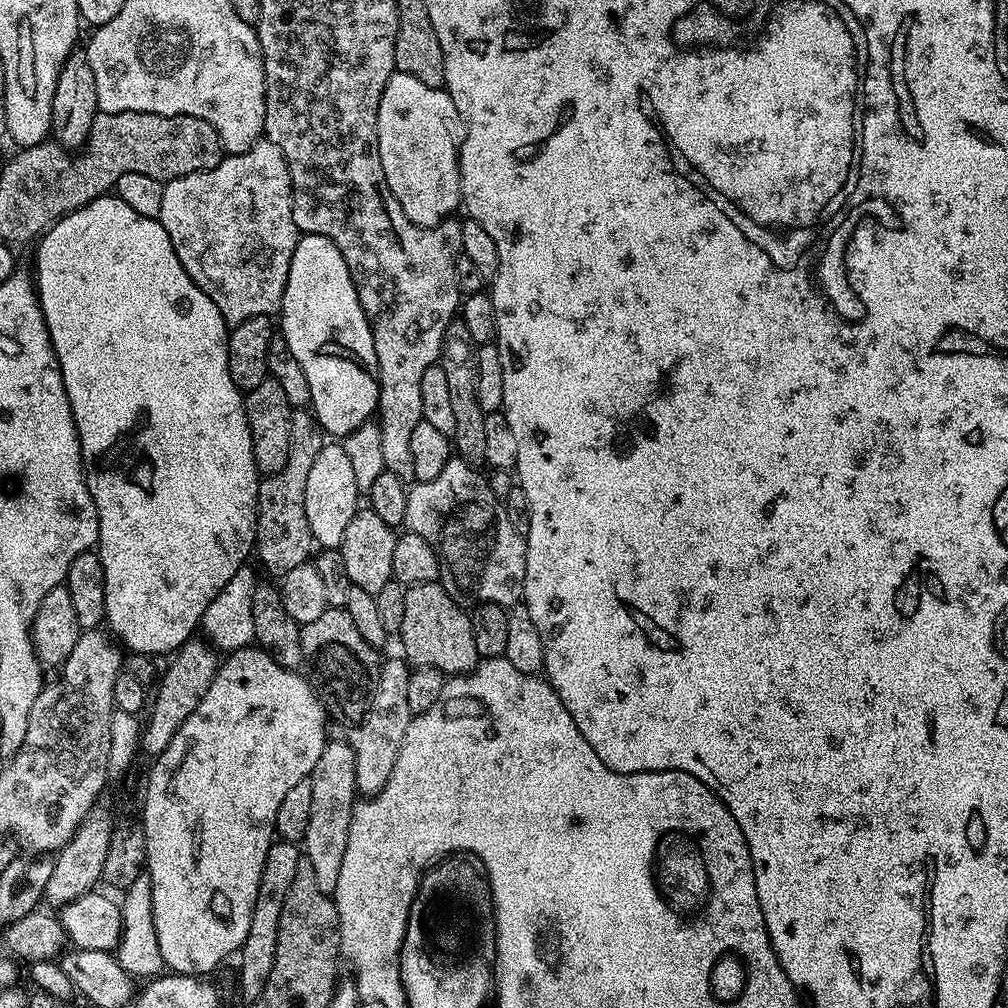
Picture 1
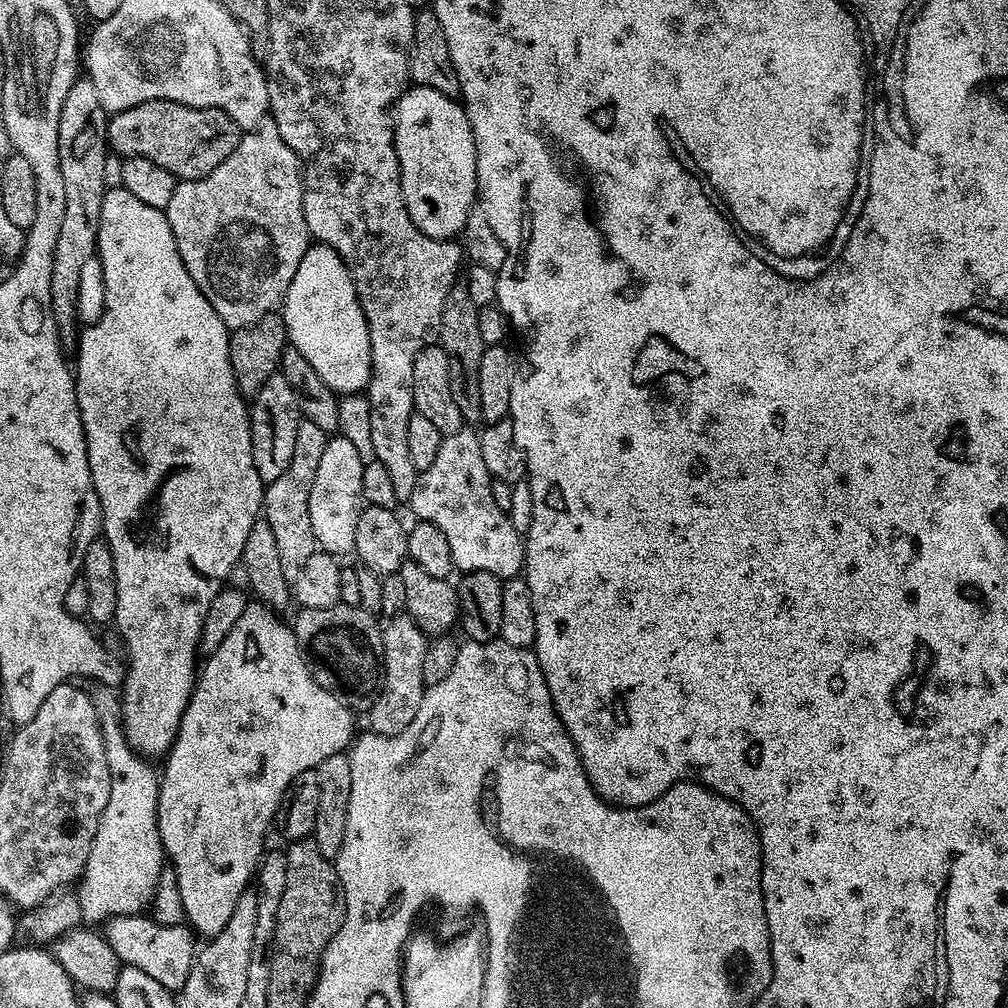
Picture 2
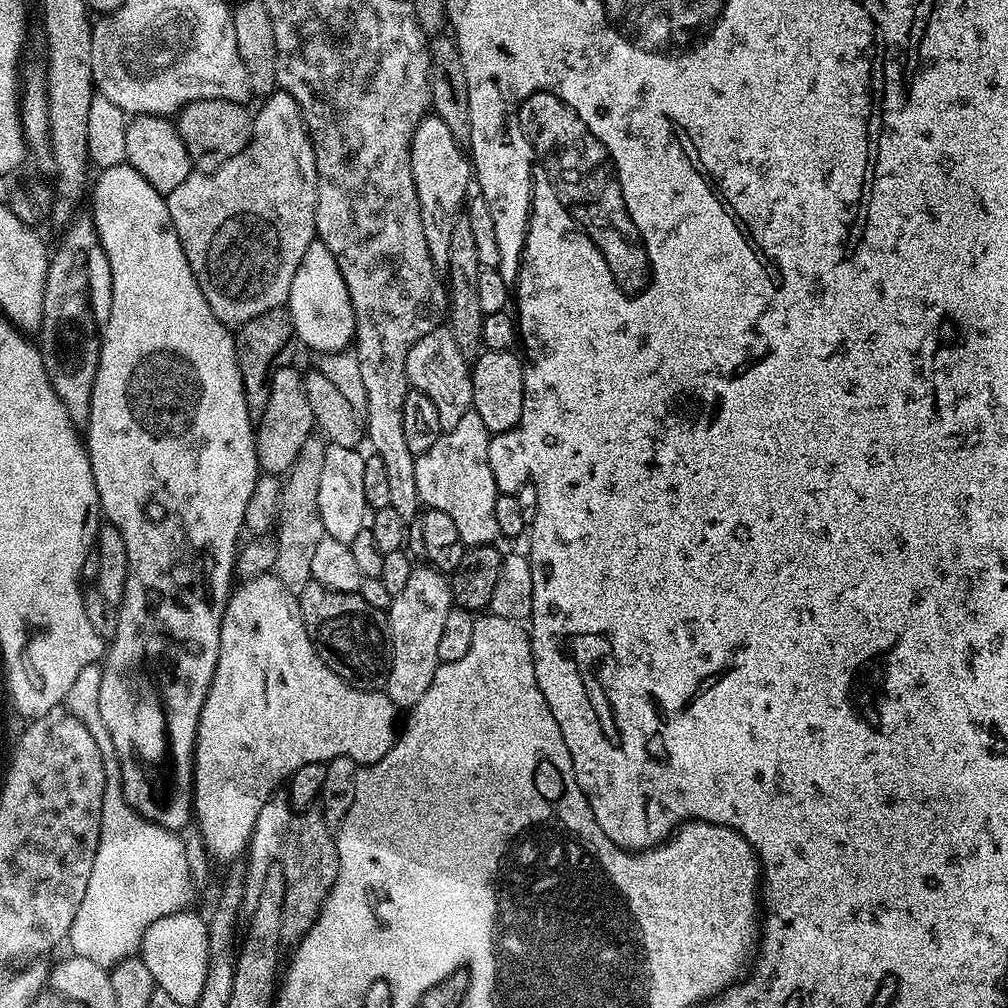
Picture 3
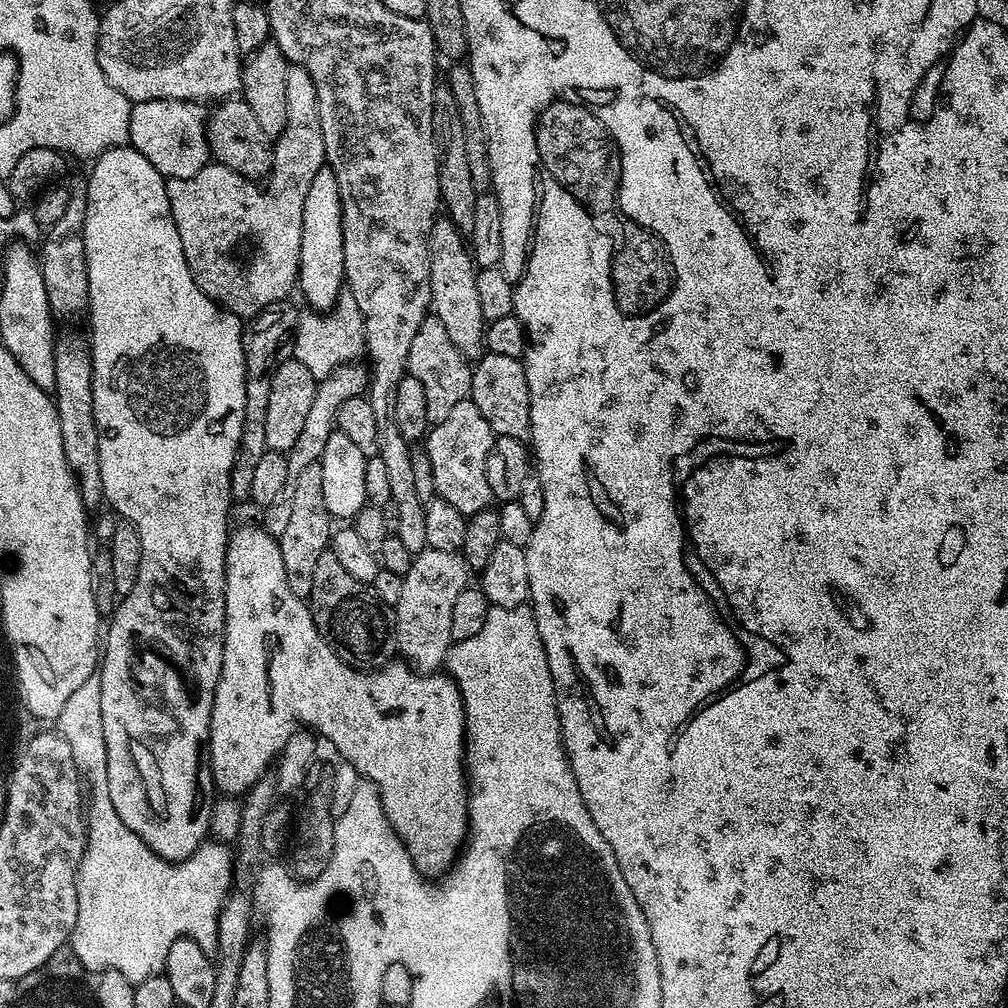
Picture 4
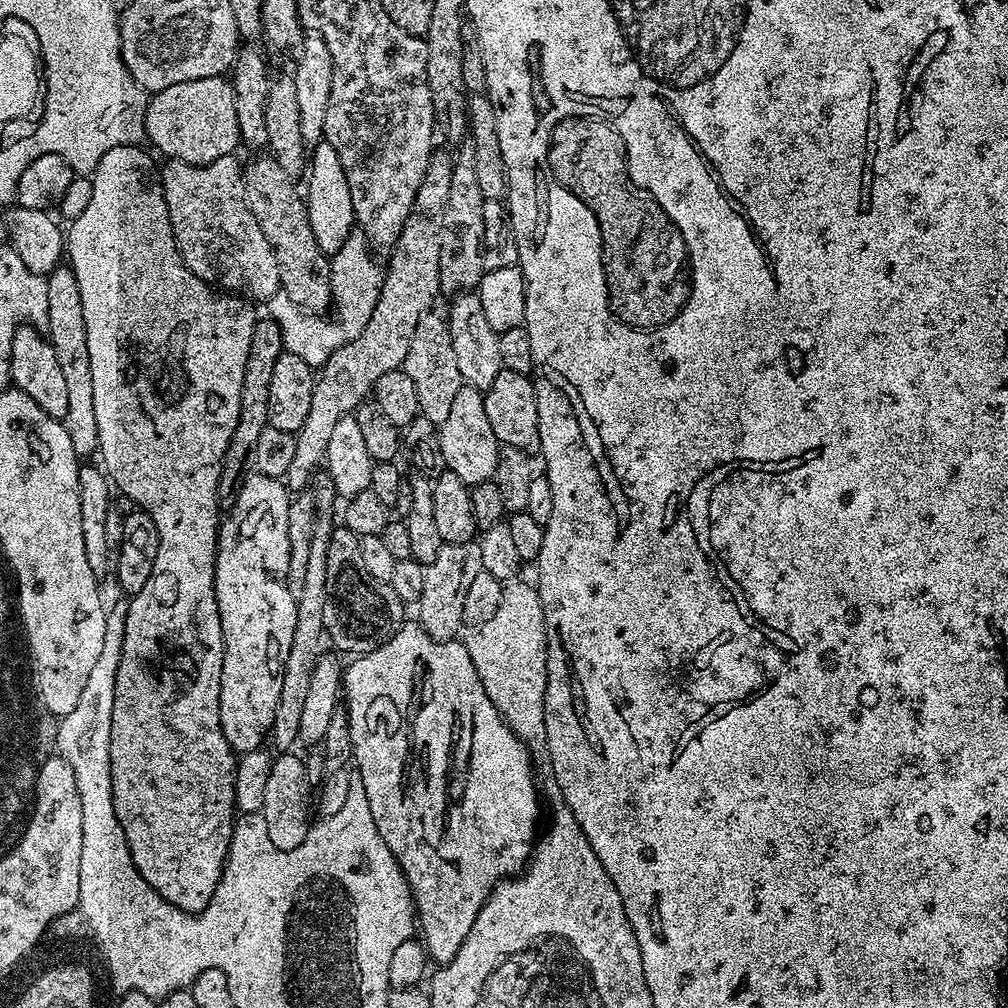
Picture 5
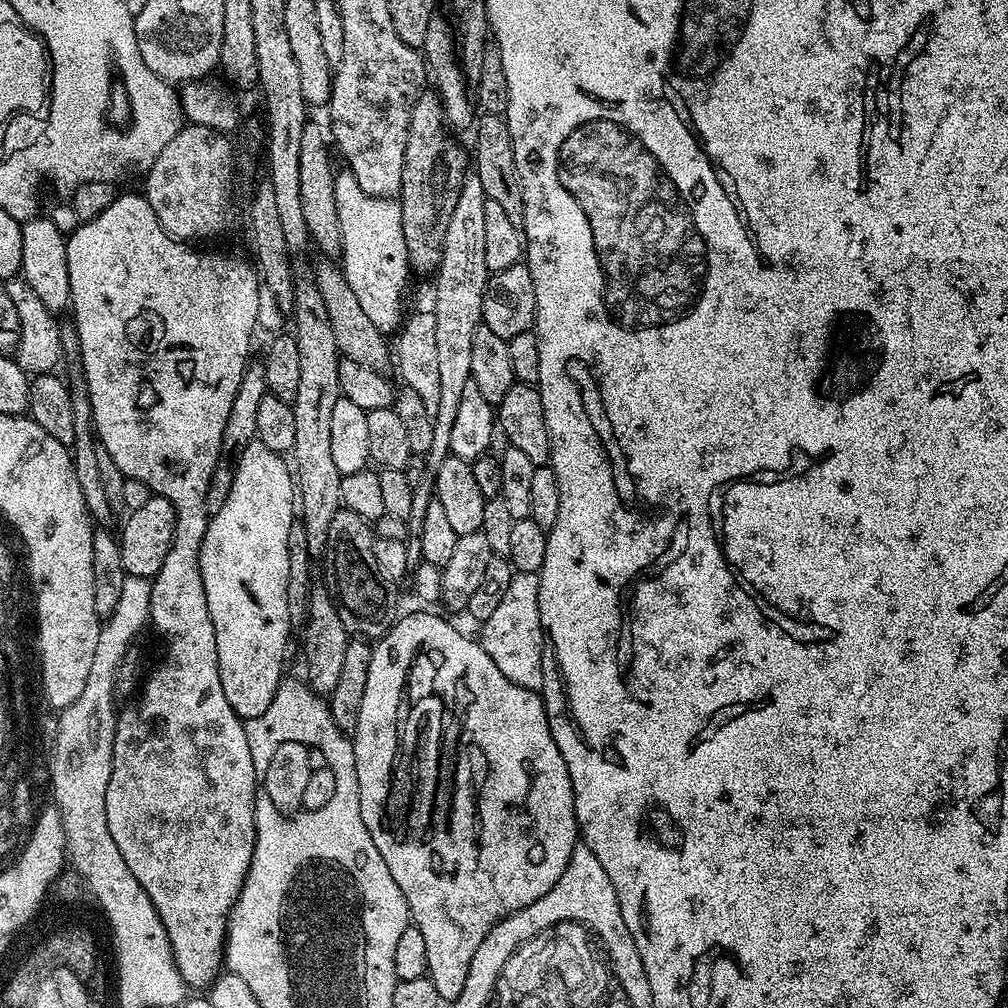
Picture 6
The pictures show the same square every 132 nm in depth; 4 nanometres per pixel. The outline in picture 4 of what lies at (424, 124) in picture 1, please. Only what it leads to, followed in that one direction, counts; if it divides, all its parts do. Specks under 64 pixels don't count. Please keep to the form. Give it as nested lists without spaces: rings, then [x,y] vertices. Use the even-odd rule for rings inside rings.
[[[447,218],[437,219],[428,235],[428,257],[430,258],[430,294],[432,295],[431,311],[446,326],[450,342],[458,346],[465,357],[476,358],[481,355],[484,343],[486,321],[482,306],[478,303],[478,271],[471,251],[466,247],[465,237]]]

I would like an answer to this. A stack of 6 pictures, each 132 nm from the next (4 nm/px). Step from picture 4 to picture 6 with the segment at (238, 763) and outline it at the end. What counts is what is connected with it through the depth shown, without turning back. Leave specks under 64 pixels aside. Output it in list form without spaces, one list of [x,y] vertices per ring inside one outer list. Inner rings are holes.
[[[259,439],[252,440],[242,450],[236,463],[234,486],[222,510],[212,512],[204,541],[200,547],[200,573],[206,590],[206,606],[214,626],[218,670],[226,702],[245,721],[258,718],[270,706],[282,679],[280,667],[284,664],[284,651],[288,648],[288,535],[298,512],[298,493],[294,487],[294,472],[281,453],[270,450]],[[412,612],[409,616],[403,616],[401,615],[393,623],[392,627],[375,641],[374,647],[371,649],[372,656],[369,658],[366,688],[362,696],[361,709],[358,710],[357,728],[352,745],[354,746],[354,762],[358,766],[358,794],[362,806],[362,822],[366,822],[366,830],[370,830],[370,838],[374,838],[374,846],[378,846],[378,854],[382,854],[386,866],[390,869],[390,875],[394,878],[394,882],[398,882],[398,890],[402,890],[404,900],[408,904],[411,923],[418,930],[422,930],[422,938],[426,938],[428,975],[431,976],[434,986],[443,989],[446,984],[444,981],[444,963],[467,966],[472,961],[472,953],[479,946],[481,938],[492,929],[493,924],[497,924],[499,920],[503,920],[505,916],[509,916],[512,912],[517,912],[518,909],[530,906],[536,900],[541,900],[551,888],[555,888],[560,884],[562,874],[572,857],[572,851],[575,850],[578,843],[580,826],[577,824],[576,815],[574,814],[574,790],[570,782],[570,770],[566,770],[566,758],[562,758],[562,754],[550,734],[543,695],[539,691],[531,688],[520,688],[514,682],[510,682],[506,678],[506,674],[502,674],[502,670],[498,670],[498,666],[494,666],[494,658],[490,658],[490,654],[486,654],[486,650],[480,644],[479,639],[472,637],[471,640],[466,633],[459,632],[450,621],[443,620],[442,617],[435,616],[432,612]]]

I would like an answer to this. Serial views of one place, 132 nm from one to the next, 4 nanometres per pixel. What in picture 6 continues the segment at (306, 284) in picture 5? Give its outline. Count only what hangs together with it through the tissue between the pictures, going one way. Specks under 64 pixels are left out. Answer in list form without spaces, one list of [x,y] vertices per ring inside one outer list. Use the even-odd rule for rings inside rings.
[[[320,258],[314,271],[314,279],[318,286],[318,294],[322,294],[322,302],[326,306],[326,314],[330,320],[330,330],[334,330],[334,342],[347,359],[358,362],[375,372],[387,373],[390,368],[390,344],[385,333],[370,322],[370,317],[362,310],[354,290],[350,290],[350,282],[346,282],[343,267],[328,258]]]

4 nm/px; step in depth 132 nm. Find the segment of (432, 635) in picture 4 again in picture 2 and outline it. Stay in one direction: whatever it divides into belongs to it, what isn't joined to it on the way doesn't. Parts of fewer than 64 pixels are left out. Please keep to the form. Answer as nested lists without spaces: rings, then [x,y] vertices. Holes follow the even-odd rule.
[[[407,614],[393,616],[382,628],[384,638],[384,675],[380,685],[380,693],[366,713],[371,731],[382,736],[393,736],[406,726],[410,726],[414,714],[418,714],[418,706],[422,706],[422,698],[426,685],[422,678],[422,662],[426,659],[429,637],[425,636]]]

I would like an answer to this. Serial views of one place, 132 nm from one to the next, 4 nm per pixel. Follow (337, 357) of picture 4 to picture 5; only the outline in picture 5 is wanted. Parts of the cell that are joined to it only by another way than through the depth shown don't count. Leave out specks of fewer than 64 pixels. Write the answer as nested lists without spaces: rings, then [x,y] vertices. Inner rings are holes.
[[[352,230],[342,242],[340,249],[331,253],[330,282],[332,283],[332,308],[334,313],[336,312],[336,320],[302,318],[296,304],[279,295],[274,295],[266,301],[267,315],[282,334],[284,351],[298,354],[302,362],[306,362],[314,370],[319,370],[326,362],[326,358],[330,358],[330,354],[338,350],[338,346],[362,334],[362,326],[366,326],[366,322],[370,322],[370,314],[374,314],[374,306],[378,302],[378,294],[384,281],[381,265],[376,265],[376,260],[372,255],[374,252],[368,239],[359,230]]]

